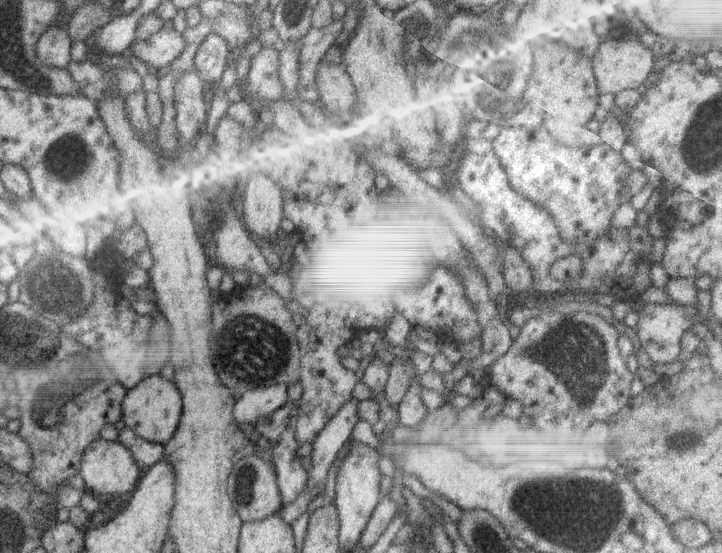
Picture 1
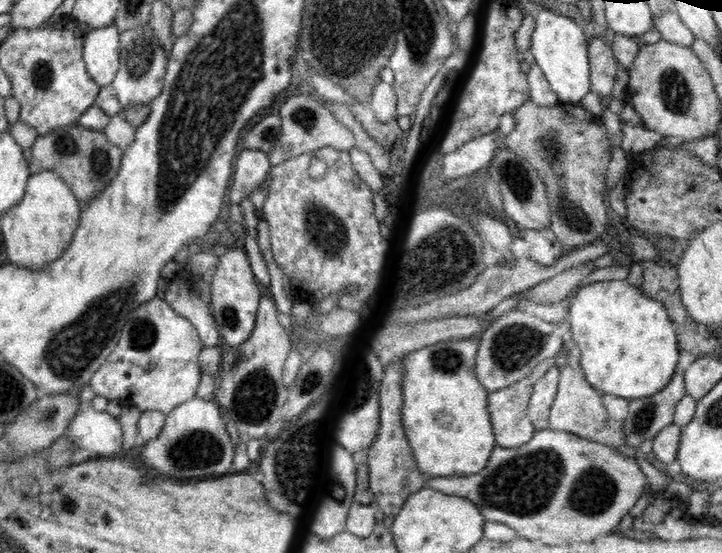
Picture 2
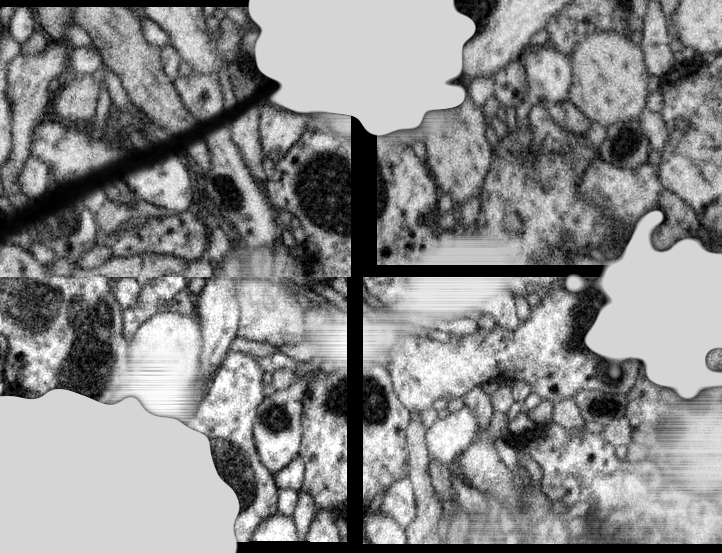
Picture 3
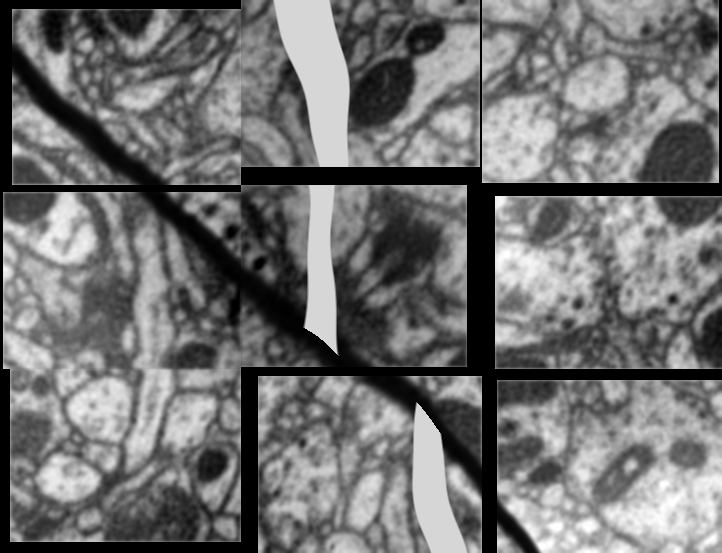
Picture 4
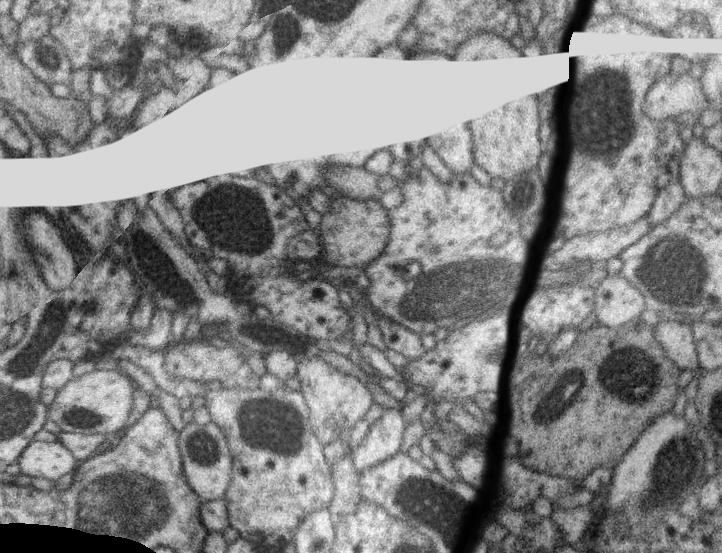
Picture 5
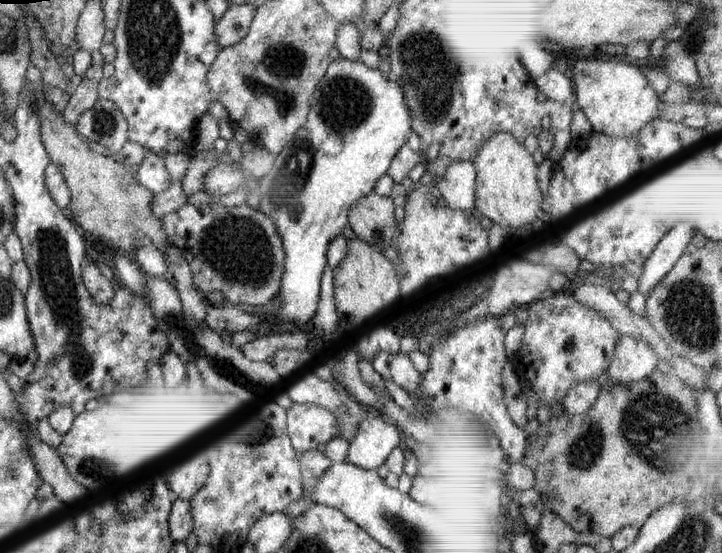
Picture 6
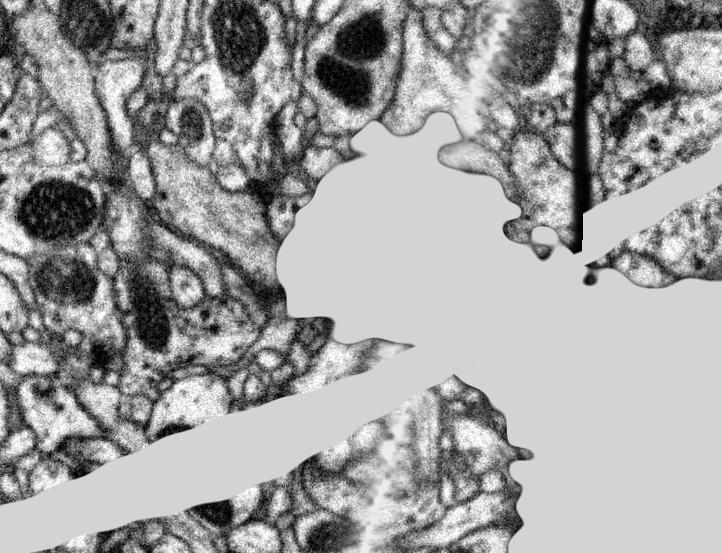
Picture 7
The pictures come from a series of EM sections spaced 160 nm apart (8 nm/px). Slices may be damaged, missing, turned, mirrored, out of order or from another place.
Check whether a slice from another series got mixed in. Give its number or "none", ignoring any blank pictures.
2

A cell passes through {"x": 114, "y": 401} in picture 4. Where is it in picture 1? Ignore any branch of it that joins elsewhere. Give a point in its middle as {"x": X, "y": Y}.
{"x": 153, "y": 408}

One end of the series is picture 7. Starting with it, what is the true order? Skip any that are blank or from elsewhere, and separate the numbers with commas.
7, 6, 5, 3, 4, 1

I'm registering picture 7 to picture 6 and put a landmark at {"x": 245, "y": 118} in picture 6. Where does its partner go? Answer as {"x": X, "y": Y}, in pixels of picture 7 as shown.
{"x": 326, "y": 104}

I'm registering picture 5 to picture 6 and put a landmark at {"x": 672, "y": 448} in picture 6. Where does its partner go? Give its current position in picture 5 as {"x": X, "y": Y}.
{"x": 652, "y": 388}

